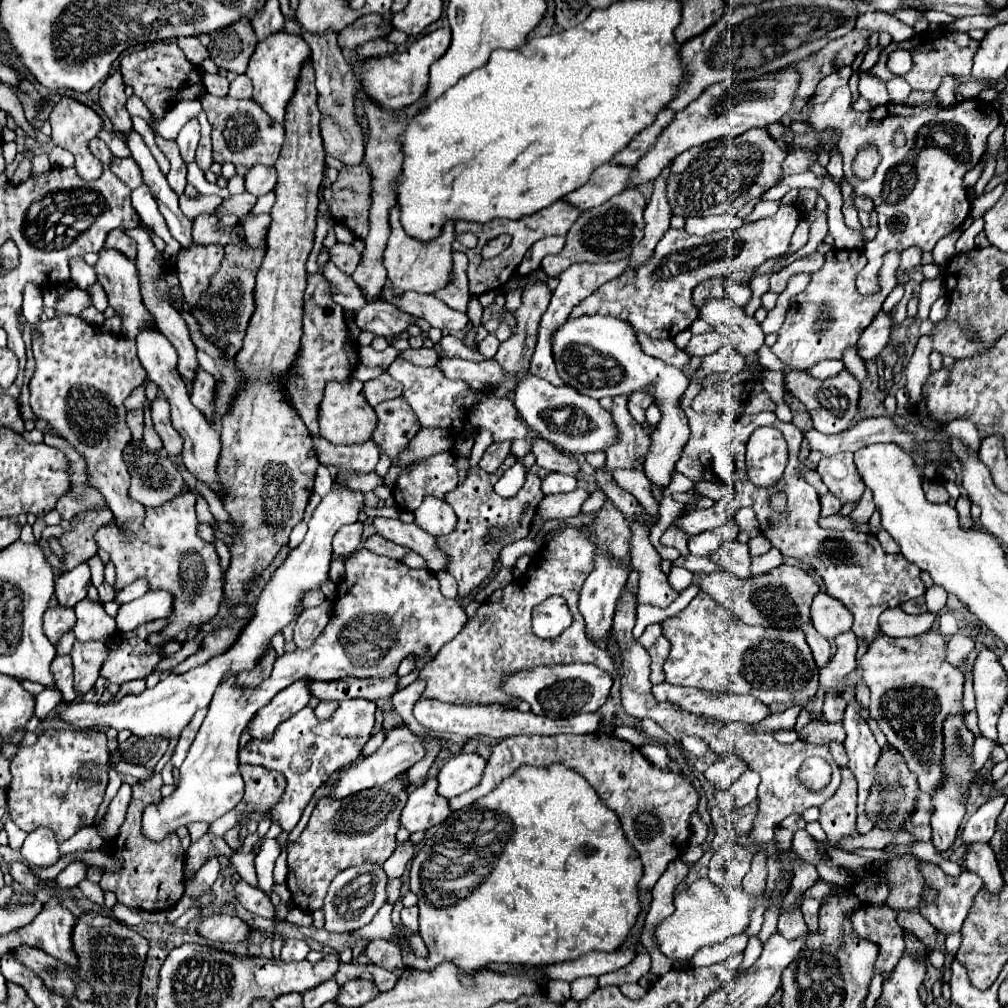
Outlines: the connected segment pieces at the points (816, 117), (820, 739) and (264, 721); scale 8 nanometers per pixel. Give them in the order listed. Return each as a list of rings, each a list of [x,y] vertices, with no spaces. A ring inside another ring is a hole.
[[[848,85],[838,87],[826,103],[810,107],[810,113],[790,111],[788,117],[798,123],[808,123],[814,131],[822,131],[826,127],[840,129],[838,149],[844,155],[844,175],[848,177],[850,185],[854,187],[854,191],[858,195],[868,195],[874,201],[876,213],[878,213],[878,225],[880,225],[878,235],[874,241],[866,243],[866,247],[864,247],[864,253],[868,257],[868,265],[856,277],[858,291],[862,295],[874,295],[876,291],[880,291],[878,271],[882,267],[882,257],[886,251],[904,251],[912,245],[920,247],[922,251],[932,251],[934,245],[942,237],[956,231],[964,223],[964,219],[970,215],[970,201],[966,197],[966,187],[964,187],[962,179],[970,169],[976,167],[976,163],[980,163],[982,147],[984,147],[988,135],[1000,125],[1000,115],[992,103],[986,103],[980,99],[968,99],[968,101],[956,103],[954,107],[948,107],[948,109],[944,109],[944,107],[884,105],[884,107],[876,107],[868,113],[860,113],[860,111],[852,109],[851,94]],[[896,131],[902,131],[906,135],[904,147],[894,147],[894,133]],[[866,145],[876,147],[876,151],[880,155],[880,163],[878,163],[874,175],[868,181],[862,181],[854,175],[852,161],[854,161],[856,153],[860,151],[860,147],[866,147]]]
[[[810,721],[798,735],[802,741],[810,741],[810,743],[830,743],[830,741],[844,743],[846,739],[846,731],[842,723],[832,725],[824,721]]]
[[[300,679],[298,683],[288,685],[284,691],[280,691],[266,707],[262,707],[254,719],[248,725],[248,733],[252,739],[262,739],[268,741],[272,739],[276,727],[284,721],[296,715],[302,707],[308,705],[310,697],[308,695],[308,679]]]

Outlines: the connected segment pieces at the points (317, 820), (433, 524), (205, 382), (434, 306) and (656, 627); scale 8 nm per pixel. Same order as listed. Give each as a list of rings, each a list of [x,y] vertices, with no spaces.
[[[392,779],[382,787],[360,791],[356,797],[346,797],[338,803],[332,799],[318,801],[304,833],[296,843],[288,845],[288,887],[294,897],[298,893],[306,895],[306,901],[300,901],[298,905],[300,909],[320,909],[328,885],[346,867],[354,867],[358,863],[384,865],[396,849],[396,831],[400,827],[400,813],[404,809],[406,795],[404,783]]]
[[[426,497],[424,503],[414,511],[414,523],[434,537],[448,535],[456,527],[456,515],[444,499]]]
[[[204,369],[198,371],[194,383],[192,383],[192,403],[204,413],[204,417],[212,423],[214,421],[214,397],[216,397],[216,383],[212,375],[208,375]]]
[[[384,289],[384,301],[396,305],[400,311],[410,313],[414,317],[426,319],[432,327],[438,327],[442,331],[454,333],[454,331],[464,331],[468,325],[468,315],[450,309],[446,303],[432,295],[418,295],[418,293],[406,293],[404,297],[392,297],[392,289]]]
[[[654,623],[654,625],[648,625],[646,629],[644,629],[644,633],[642,633],[642,637],[638,639],[640,641],[640,645],[644,647],[644,649],[648,649],[658,637],[660,637],[660,633],[662,633],[662,625],[660,623]]]

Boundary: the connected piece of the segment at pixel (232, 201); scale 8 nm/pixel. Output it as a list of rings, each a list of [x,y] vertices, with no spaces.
[[[240,193],[240,195],[234,195],[234,197],[230,197],[228,201],[224,201],[222,205],[220,205],[220,209],[216,211],[216,215],[218,217],[222,217],[222,215],[228,215],[228,213],[234,213],[236,217],[242,217],[242,215],[246,215],[246,213],[250,213],[252,211],[252,207],[256,205],[256,197],[254,195],[250,195],[250,193]]]

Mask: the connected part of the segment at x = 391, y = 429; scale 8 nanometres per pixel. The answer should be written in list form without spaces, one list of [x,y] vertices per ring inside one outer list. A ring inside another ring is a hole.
[[[390,399],[374,407],[378,423],[372,439],[380,447],[380,453],[388,455],[392,465],[400,465],[398,455],[408,447],[410,439],[420,431],[420,421],[412,407],[402,399]]]

